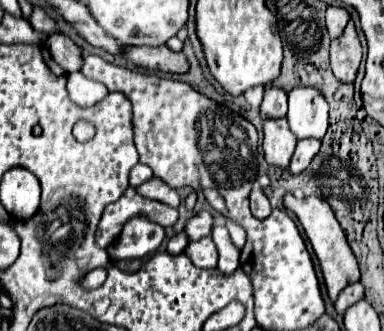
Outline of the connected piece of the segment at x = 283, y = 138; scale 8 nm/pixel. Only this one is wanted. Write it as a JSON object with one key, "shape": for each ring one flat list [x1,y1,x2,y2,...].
{"shape":[[285,118,279,120,267,120,265,122,265,134,263,134,263,154,265,160,271,166,277,168,287,168,295,150,295,142,297,138,293,136,293,132,287,126]]}

